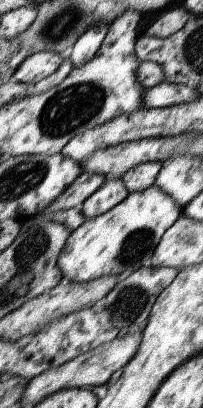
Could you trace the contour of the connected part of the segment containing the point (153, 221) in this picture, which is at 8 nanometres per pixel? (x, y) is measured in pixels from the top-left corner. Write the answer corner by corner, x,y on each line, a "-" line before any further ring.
155,183
145,190
129,193
124,201
98,217
86,219
68,236
64,249
58,256
58,265
64,279
73,282
87,282
108,274
117,275
119,281
126,279
138,268
150,265
150,260
153,258
162,235
176,223
176,220
182,215
182,211
183,207

